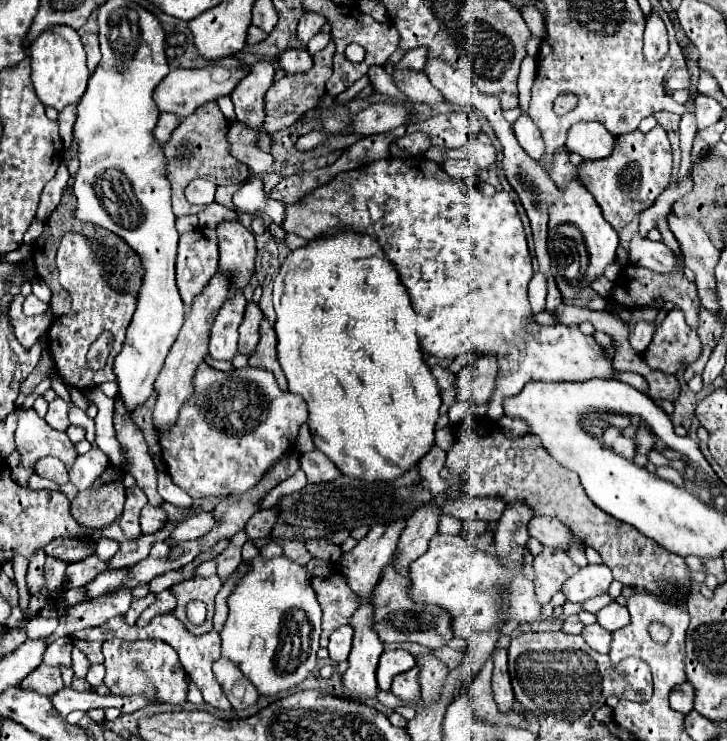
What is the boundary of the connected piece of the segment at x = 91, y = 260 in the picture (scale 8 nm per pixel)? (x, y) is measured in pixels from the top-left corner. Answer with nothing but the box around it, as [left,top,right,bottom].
[48,233,134,391]

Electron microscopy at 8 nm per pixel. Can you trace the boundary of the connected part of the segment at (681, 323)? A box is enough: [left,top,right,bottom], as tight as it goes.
[644,307,702,373]

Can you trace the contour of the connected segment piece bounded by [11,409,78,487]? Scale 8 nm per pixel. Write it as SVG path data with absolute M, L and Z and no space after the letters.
M28 409L18 417L16 449L22 453L22 461L11 470L12 478L23 487L34 473L34 463L38 459L56 457L66 465L66 469L70 469L78 459L78 451L68 435L64 431L52 431L52 427L48 427L48 423L40 419L34 409Z

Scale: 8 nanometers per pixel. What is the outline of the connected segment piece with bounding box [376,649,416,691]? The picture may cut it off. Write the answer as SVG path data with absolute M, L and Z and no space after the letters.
M394 649L394 651L386 651L382 653L380 657L380 663L378 663L378 671L376 671L376 679L378 679L378 687L382 691L390 689L390 683L392 683L392 677L402 673L402 671L408 671L416 665L416 659L412 653L408 653L406 649Z

